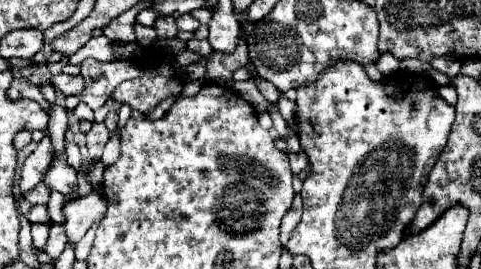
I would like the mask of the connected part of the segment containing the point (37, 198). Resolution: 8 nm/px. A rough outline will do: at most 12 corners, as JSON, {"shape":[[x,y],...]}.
{"shape":[[39,183],[25,195],[31,205],[47,205],[49,189]]}

